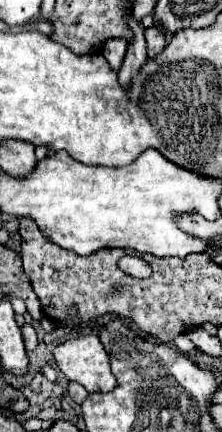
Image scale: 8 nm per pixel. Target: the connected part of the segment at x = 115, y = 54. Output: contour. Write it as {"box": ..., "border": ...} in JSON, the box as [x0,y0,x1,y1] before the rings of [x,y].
{"box":[103,38,129,70],"border":[[[113,38],[111,42],[103,44],[103,56],[107,58],[107,62],[111,64],[113,70],[121,68],[121,64],[125,60],[125,54],[127,54],[127,46],[129,46],[129,42],[123,40],[123,38],[119,38],[119,40]]]}

